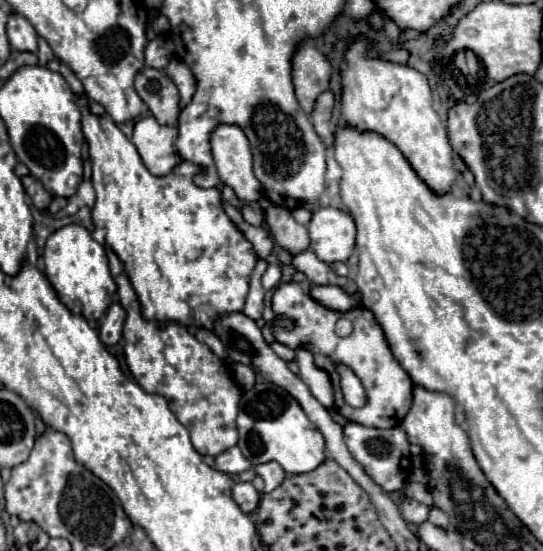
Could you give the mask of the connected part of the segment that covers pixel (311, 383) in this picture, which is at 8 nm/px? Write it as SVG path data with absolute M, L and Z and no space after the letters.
M297 349L297 365L299 365L299 377L309 387L313 397L327 409L333 407L333 391L329 375L313 365L313 353L307 349Z

